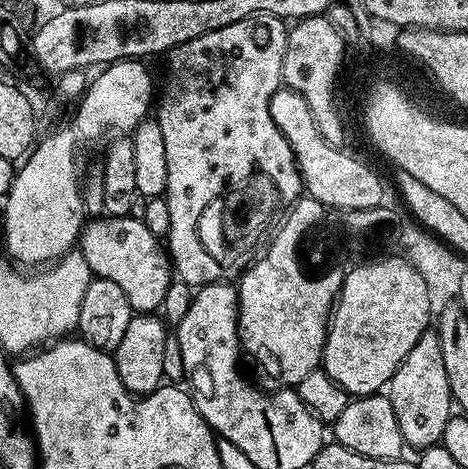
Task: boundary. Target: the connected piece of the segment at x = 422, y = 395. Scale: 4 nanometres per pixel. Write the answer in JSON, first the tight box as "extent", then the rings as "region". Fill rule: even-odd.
{"extent":[388,329,452,449],"region":[[[428,329],[412,345],[412,353],[404,357],[400,369],[390,378],[388,394],[396,421],[400,421],[400,433],[407,448],[425,449],[441,444],[444,425],[448,425],[452,414],[452,400],[448,373],[444,373],[444,357],[440,357],[438,332]],[[451,407],[451,408],[450,408]]]}

